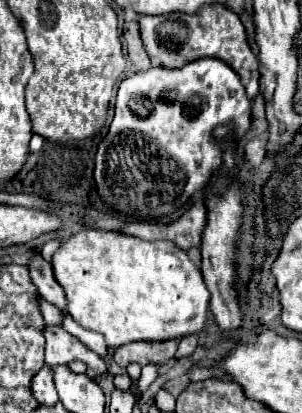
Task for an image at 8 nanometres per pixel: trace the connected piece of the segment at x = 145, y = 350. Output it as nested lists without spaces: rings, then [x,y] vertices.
[[[178,340],[166,342],[132,342],[114,350],[114,360],[118,366],[126,368],[130,362],[138,362],[140,366],[152,364],[154,358],[164,358],[164,350],[176,350]]]

